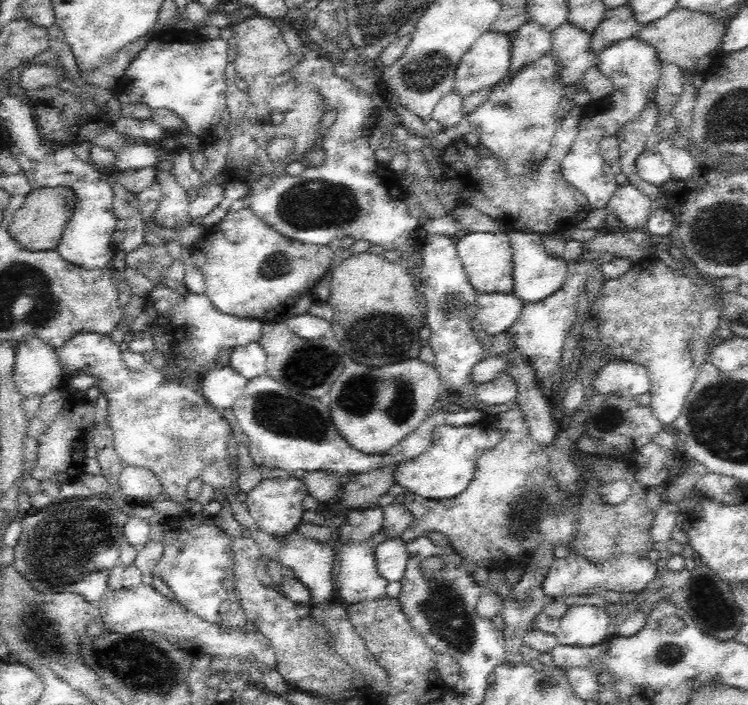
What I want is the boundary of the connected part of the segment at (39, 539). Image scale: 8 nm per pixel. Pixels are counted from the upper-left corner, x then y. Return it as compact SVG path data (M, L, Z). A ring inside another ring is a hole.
M80 496L55 500L53 503L21 518L21 533L14 549L13 565L24 579L36 590L42 592L60 592L62 588L70 588L72 592L82 595L88 602L100 600L109 594L107 588L108 575L112 568L120 564L120 545L125 540L123 527L116 524L114 517L116 503L112 497Z

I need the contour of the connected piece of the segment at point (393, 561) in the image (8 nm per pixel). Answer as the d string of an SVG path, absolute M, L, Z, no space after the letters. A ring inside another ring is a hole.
M394 536L373 546L378 572L388 582L399 581L408 564L406 542L400 536Z

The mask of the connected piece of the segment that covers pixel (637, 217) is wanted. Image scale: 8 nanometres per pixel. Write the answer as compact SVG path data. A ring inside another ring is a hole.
M630 183L620 185L605 206L606 212L614 214L621 226L629 231L644 231L647 218L656 208L658 208L656 200L652 200Z

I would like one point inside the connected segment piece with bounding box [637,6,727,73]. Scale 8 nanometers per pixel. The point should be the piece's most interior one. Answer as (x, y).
(682, 37)

